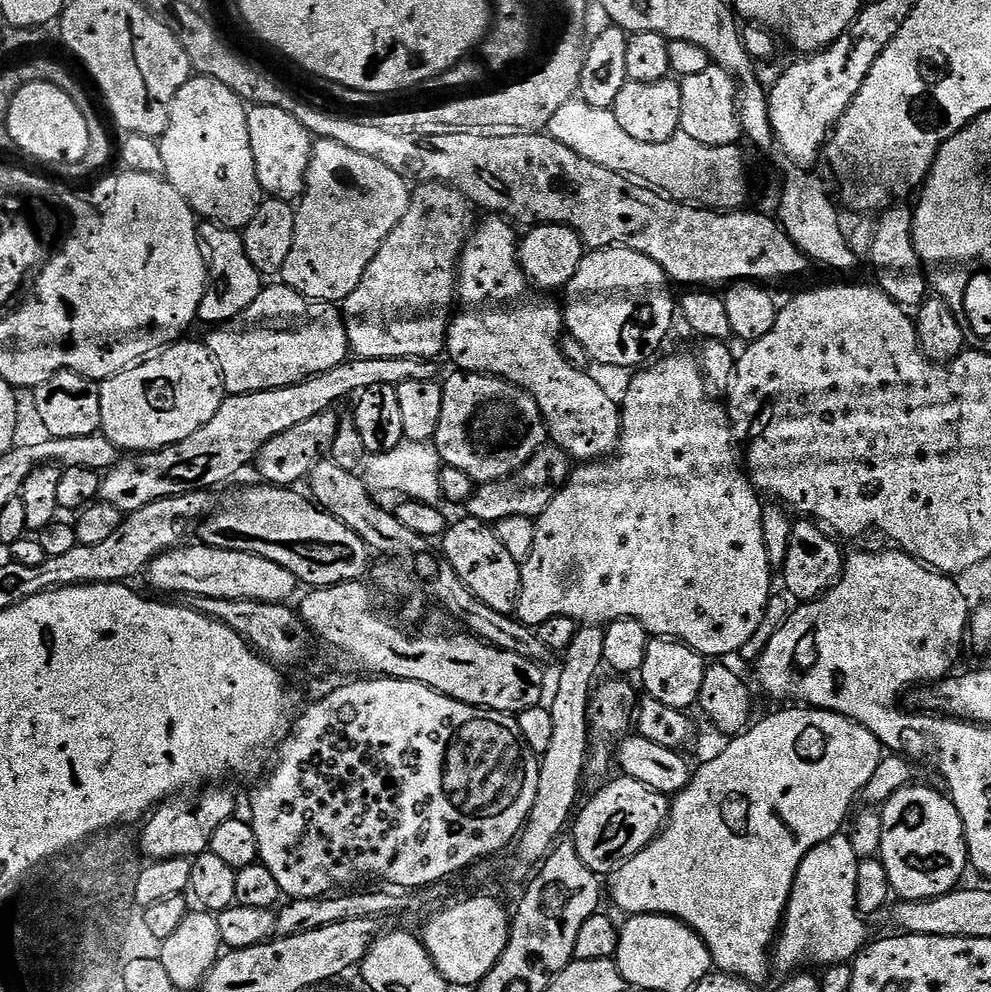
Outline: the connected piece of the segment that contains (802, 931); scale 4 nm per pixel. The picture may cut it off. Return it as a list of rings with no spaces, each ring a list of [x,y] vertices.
[[[841,834],[838,836],[831,836],[826,842],[822,842],[818,846],[814,846],[814,850],[810,850],[810,854],[806,854],[806,858],[798,866],[798,874],[794,878],[794,886],[792,887],[792,893],[788,899],[788,909],[784,912],[784,922],[780,925],[779,933],[776,937],[774,945],[774,968],[783,974],[796,974],[801,970],[812,970],[812,967],[817,964],[820,970],[825,970],[832,965],[848,964],[855,961],[856,957],[864,951],[866,945],[869,943],[870,937],[868,937],[868,928],[859,920],[861,917],[858,915],[858,909],[856,906],[856,866],[858,863],[858,857],[854,854],[854,846],[850,846],[847,835]]]

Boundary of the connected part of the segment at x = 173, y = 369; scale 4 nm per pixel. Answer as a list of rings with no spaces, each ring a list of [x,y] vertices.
[[[181,339],[100,384],[100,432],[128,454],[156,452],[194,434],[222,406],[224,379],[207,343]]]

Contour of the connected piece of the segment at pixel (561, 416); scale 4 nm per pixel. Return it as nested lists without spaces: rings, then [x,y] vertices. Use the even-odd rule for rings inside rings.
[[[484,218],[484,220],[475,225],[474,231],[469,239],[468,247],[460,256],[460,267],[458,269],[458,311],[453,315],[448,325],[448,339],[446,341],[446,356],[456,363],[455,367],[461,372],[483,372],[486,376],[497,376],[503,380],[509,380],[514,386],[526,390],[538,402],[538,410],[544,415],[544,422],[548,425],[548,434],[551,443],[563,452],[568,453],[569,457],[576,462],[599,462],[605,458],[611,457],[617,451],[620,443],[620,425],[622,423],[622,408],[619,403],[612,401],[612,396],[595,380],[589,373],[582,368],[576,368],[567,358],[561,348],[562,337],[565,335],[564,313],[561,305],[551,300],[551,295],[537,290],[530,283],[524,274],[524,267],[520,265],[518,255],[518,232],[507,219],[504,218]]]

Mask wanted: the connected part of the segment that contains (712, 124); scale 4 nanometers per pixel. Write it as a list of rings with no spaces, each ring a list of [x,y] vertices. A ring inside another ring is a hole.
[[[710,66],[702,70],[702,74],[685,76],[680,80],[680,89],[682,90],[680,131],[690,134],[694,142],[702,142],[706,146],[730,146],[741,143],[738,84],[725,68]]]

